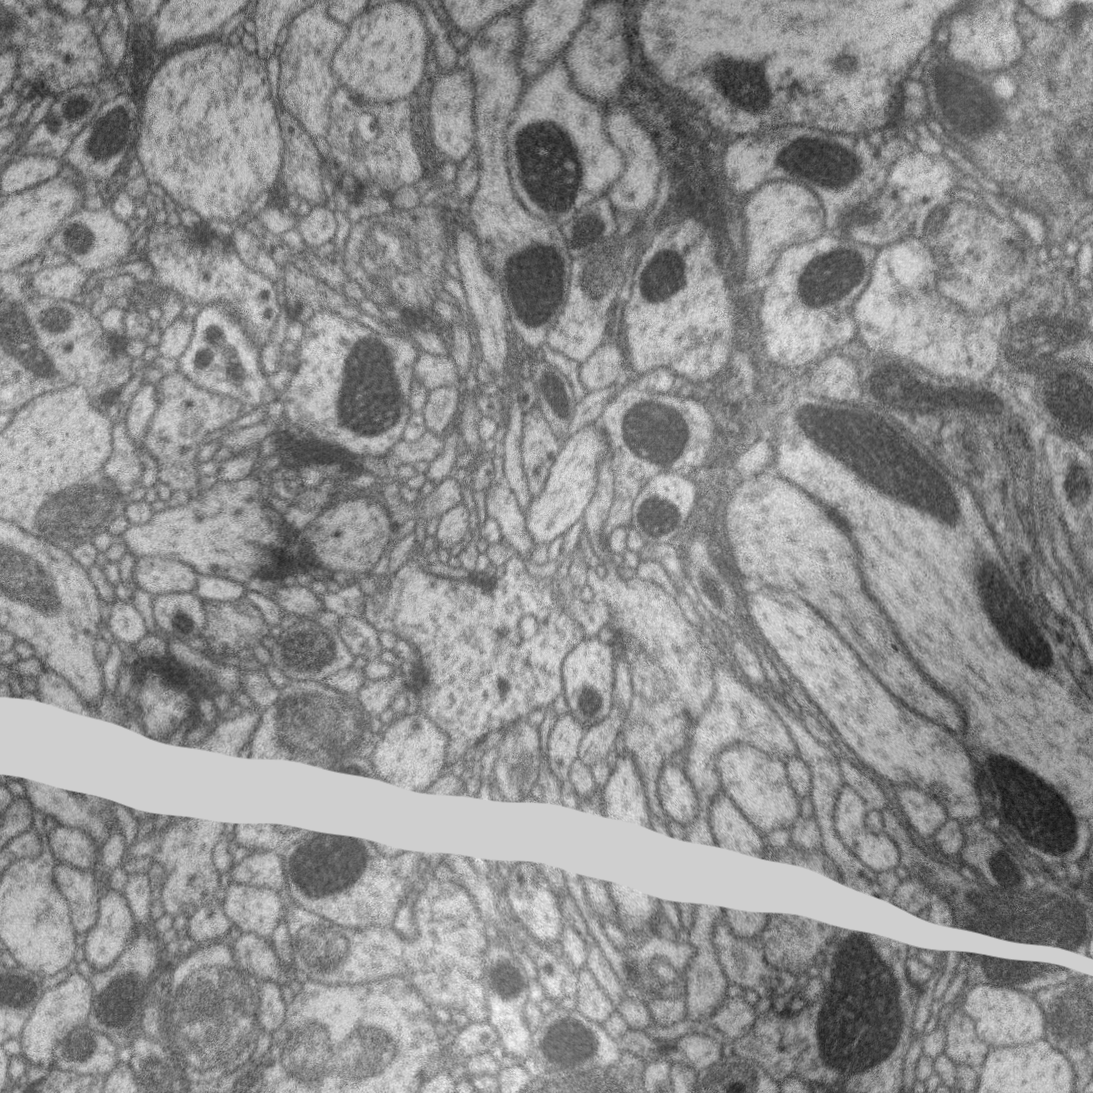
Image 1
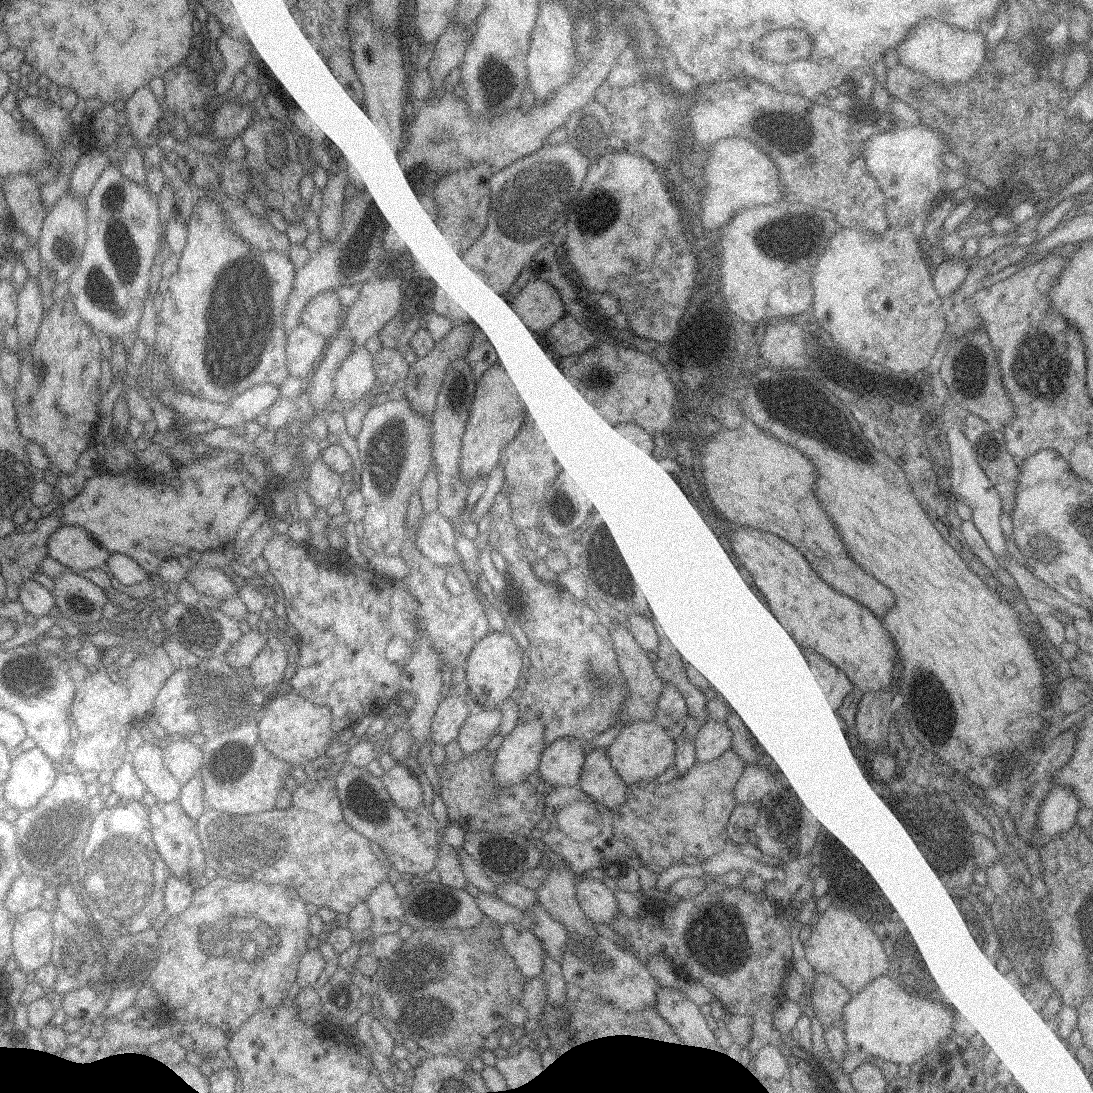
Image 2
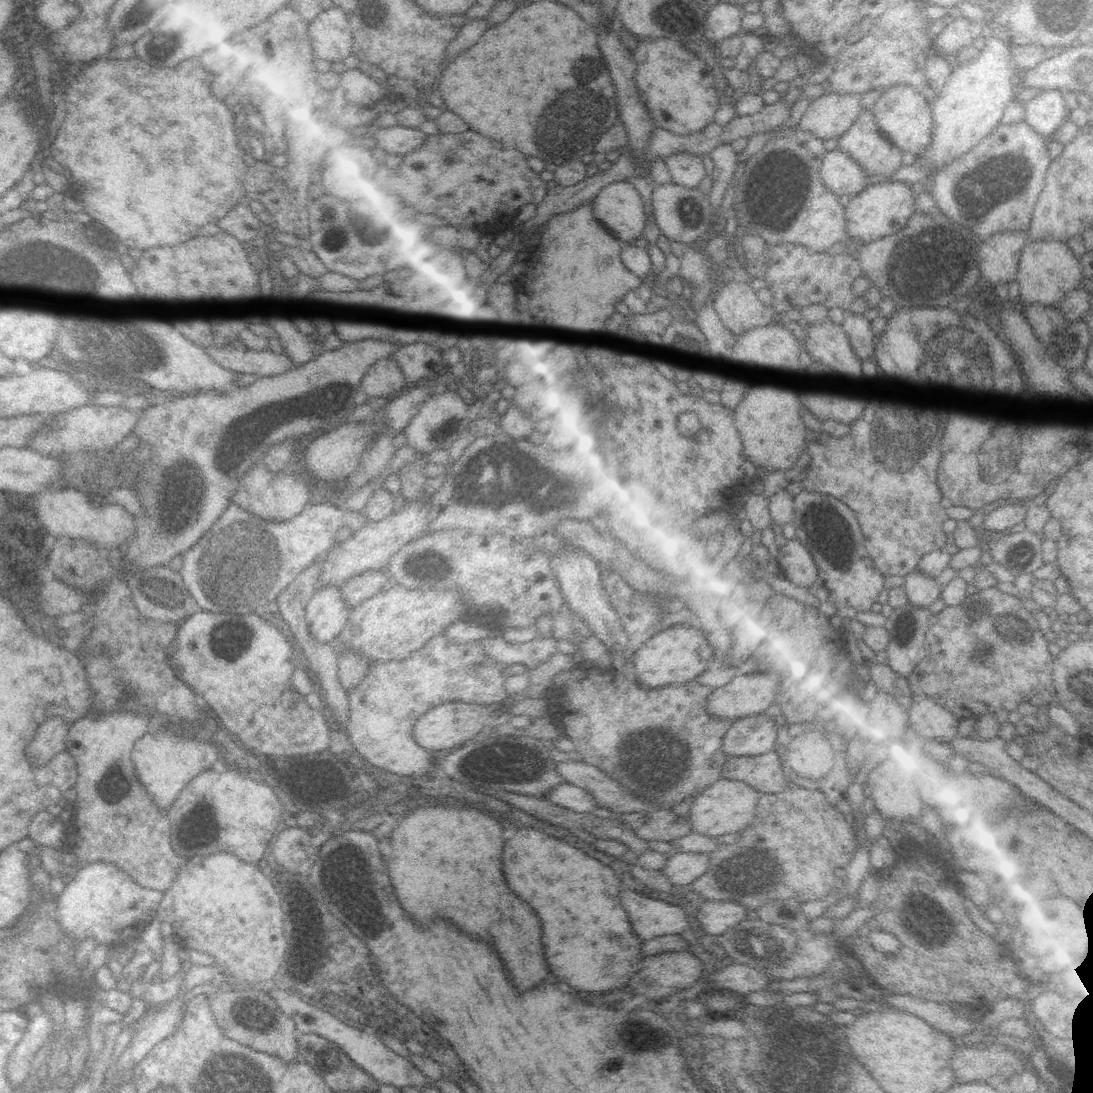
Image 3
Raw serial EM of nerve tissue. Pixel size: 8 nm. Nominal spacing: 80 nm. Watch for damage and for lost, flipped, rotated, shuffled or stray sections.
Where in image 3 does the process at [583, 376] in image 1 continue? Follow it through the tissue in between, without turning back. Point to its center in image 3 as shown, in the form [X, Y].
[325, 612]

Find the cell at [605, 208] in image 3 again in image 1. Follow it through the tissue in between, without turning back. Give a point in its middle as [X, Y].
[161, 576]

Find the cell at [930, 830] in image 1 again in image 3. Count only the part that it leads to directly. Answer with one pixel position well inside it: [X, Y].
[656, 917]

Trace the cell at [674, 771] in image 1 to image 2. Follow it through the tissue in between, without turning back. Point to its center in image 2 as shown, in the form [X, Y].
[559, 768]

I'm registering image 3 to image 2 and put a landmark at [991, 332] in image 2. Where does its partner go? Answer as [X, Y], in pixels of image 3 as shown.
[221, 1030]

